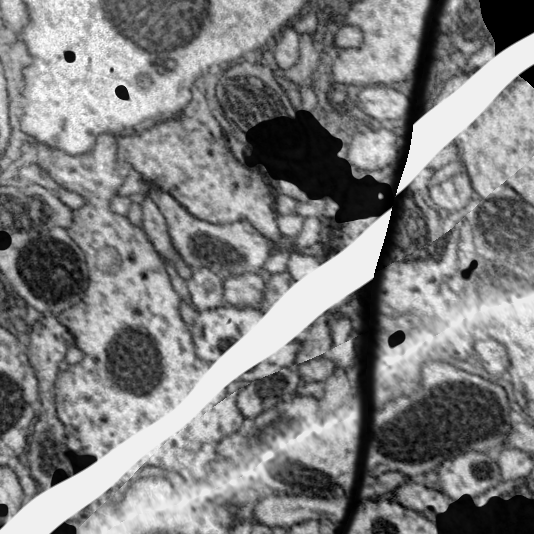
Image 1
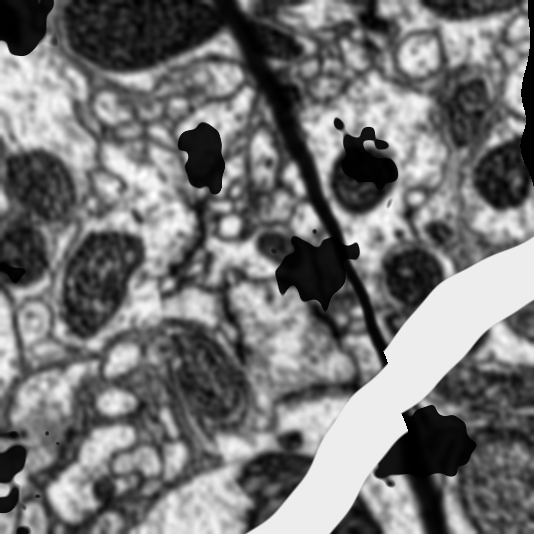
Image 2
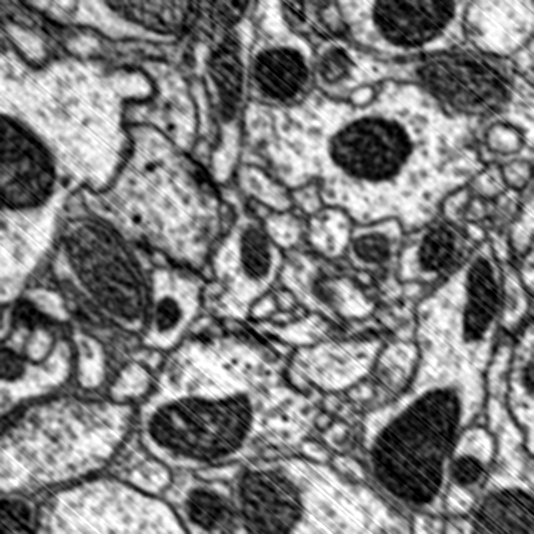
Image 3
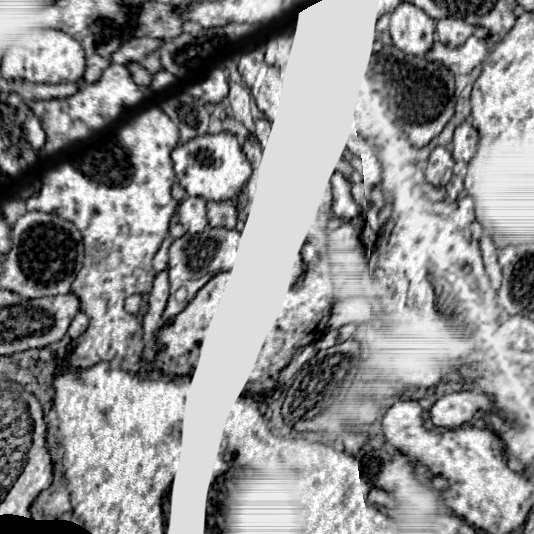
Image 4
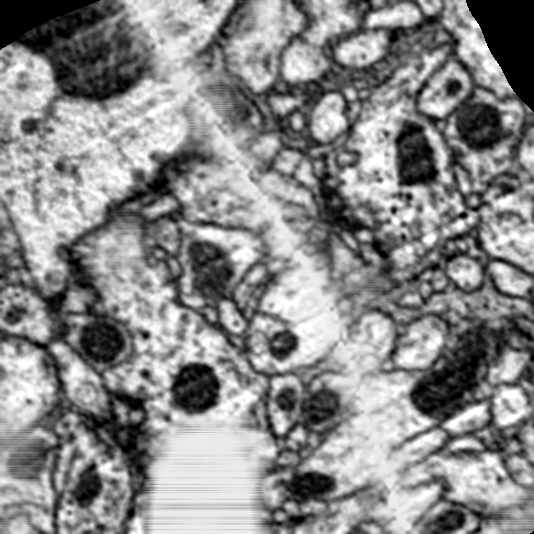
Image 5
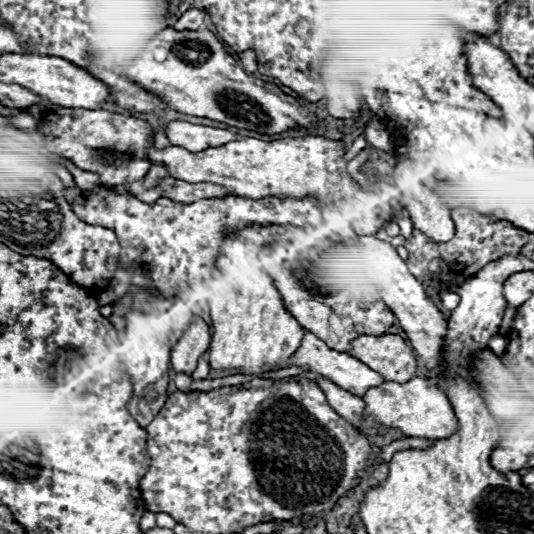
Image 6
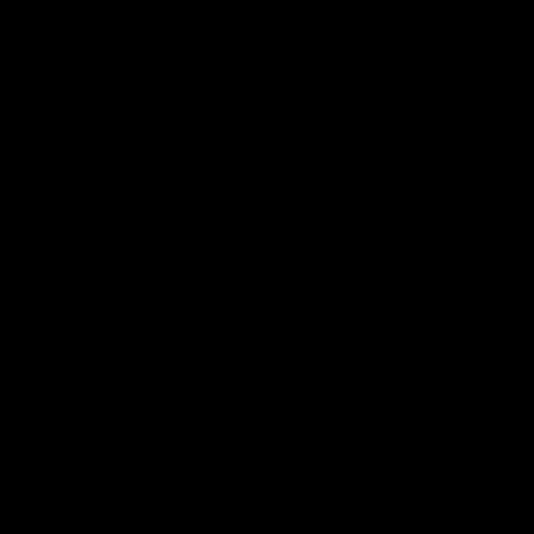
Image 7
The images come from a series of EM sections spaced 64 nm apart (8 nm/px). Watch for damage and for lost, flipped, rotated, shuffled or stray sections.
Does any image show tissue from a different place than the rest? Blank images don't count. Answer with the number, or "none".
6

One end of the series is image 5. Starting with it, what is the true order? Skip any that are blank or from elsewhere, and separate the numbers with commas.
5, 4, 1, 2, 3

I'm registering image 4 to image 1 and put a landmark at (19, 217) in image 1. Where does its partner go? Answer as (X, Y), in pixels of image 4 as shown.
(31, 312)

